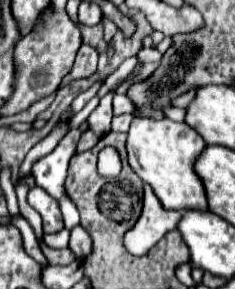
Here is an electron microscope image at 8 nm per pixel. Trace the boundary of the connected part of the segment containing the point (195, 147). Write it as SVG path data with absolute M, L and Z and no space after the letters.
M135 118L127 136L127 152L129 164L137 172L137 176L151 184L159 202L167 210L207 210L207 194L203 180L195 172L195 162L199 154L207 148L205 140L187 124L173 122L169 118L151 120L151 118Z

